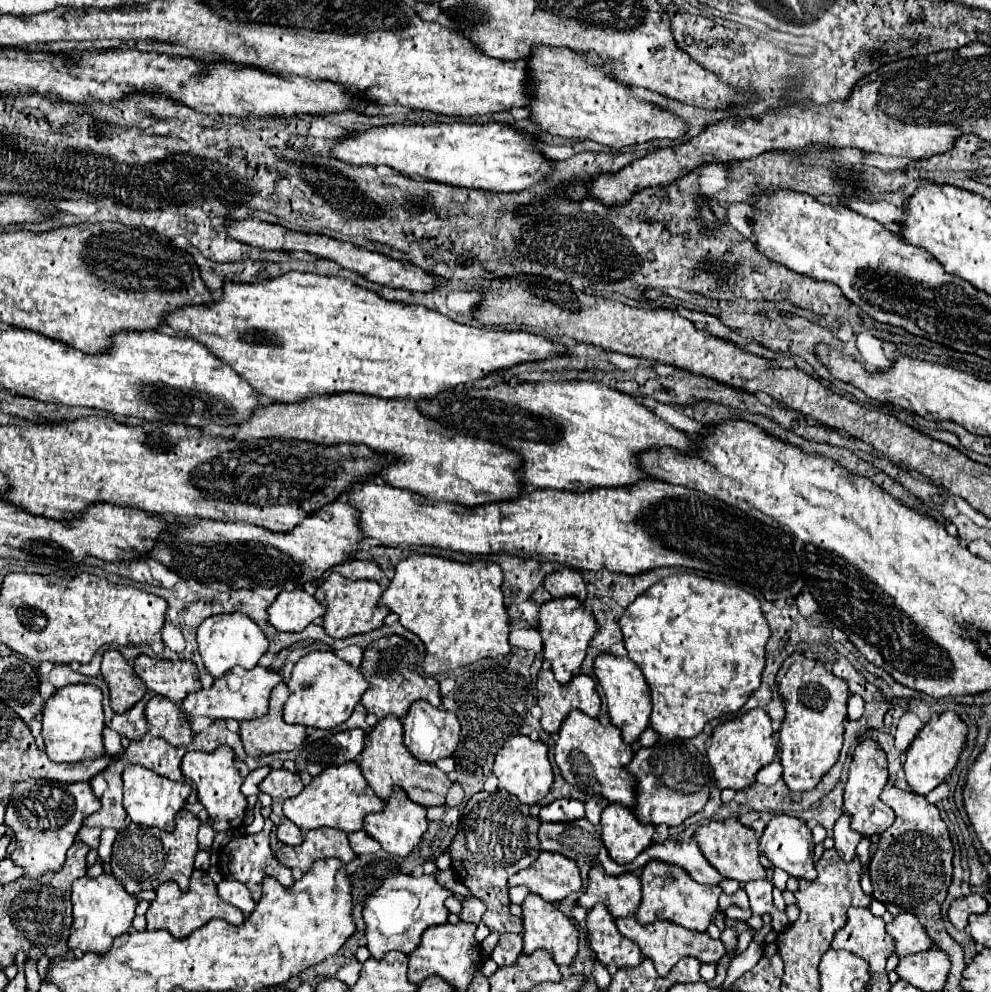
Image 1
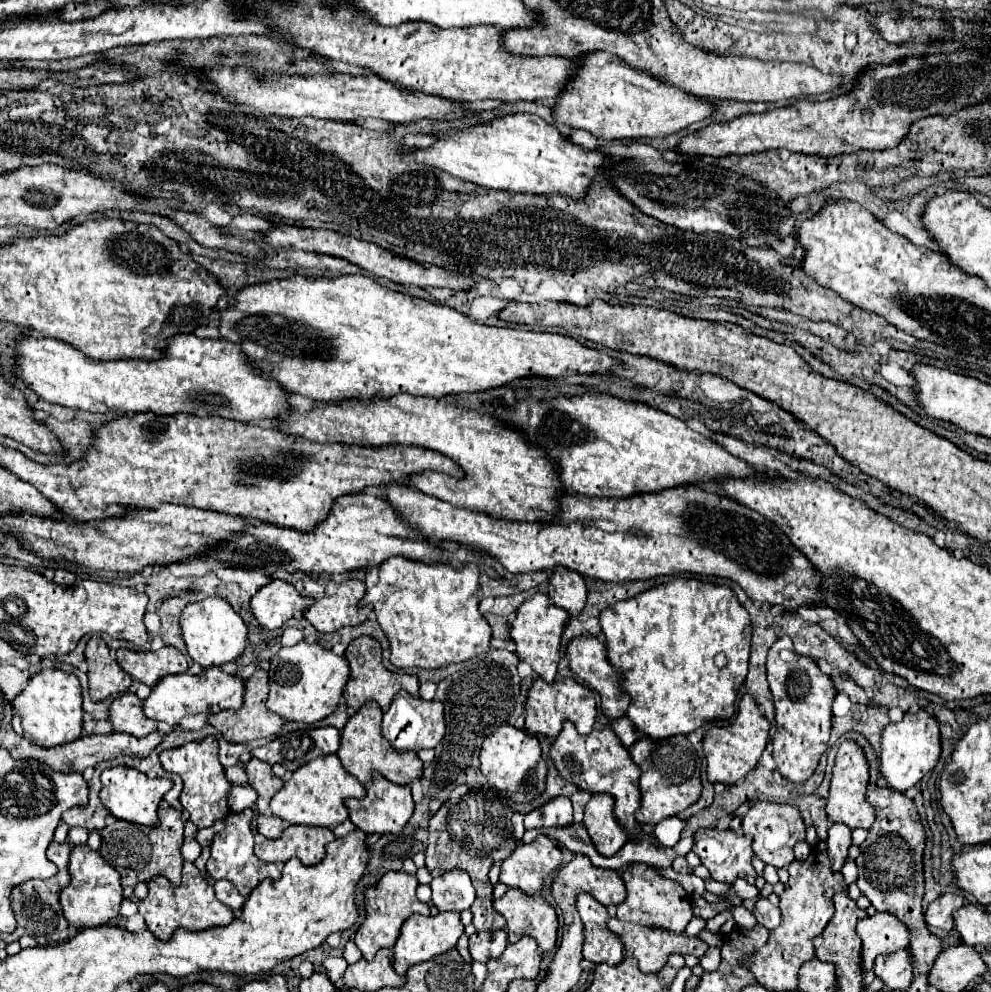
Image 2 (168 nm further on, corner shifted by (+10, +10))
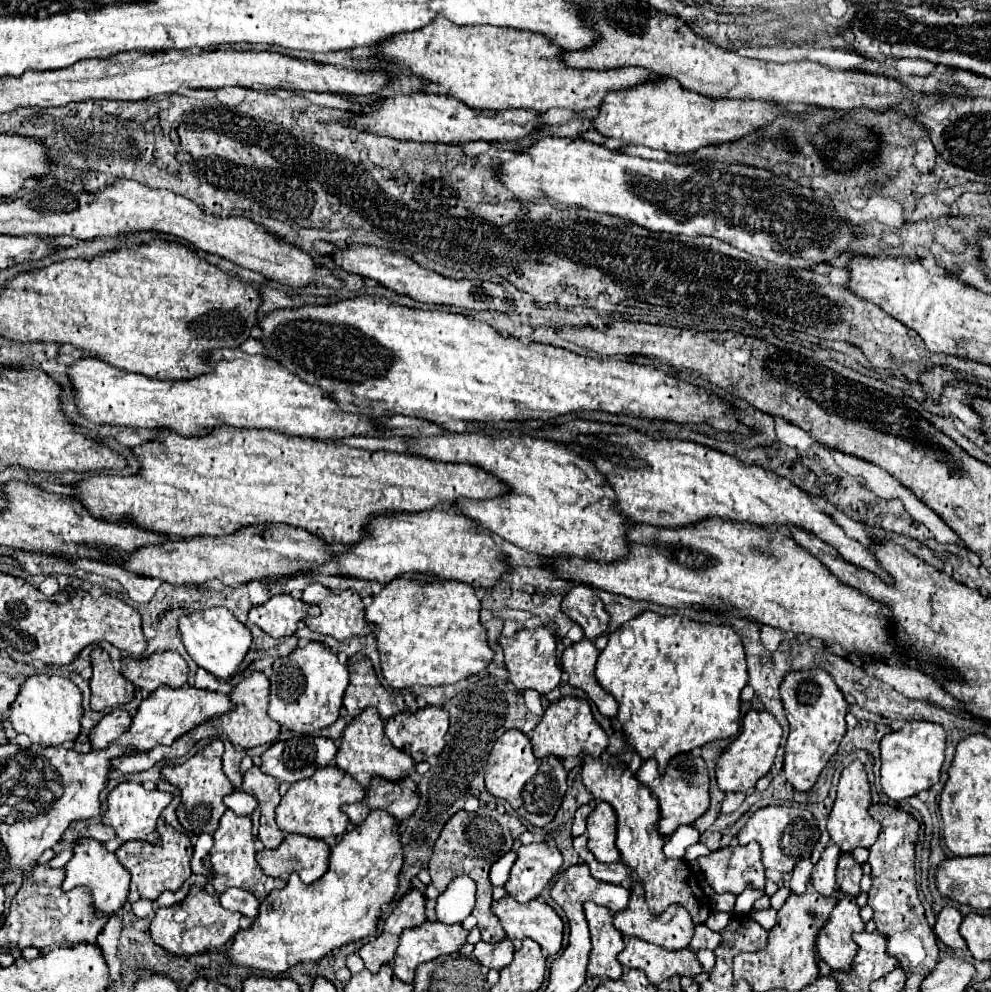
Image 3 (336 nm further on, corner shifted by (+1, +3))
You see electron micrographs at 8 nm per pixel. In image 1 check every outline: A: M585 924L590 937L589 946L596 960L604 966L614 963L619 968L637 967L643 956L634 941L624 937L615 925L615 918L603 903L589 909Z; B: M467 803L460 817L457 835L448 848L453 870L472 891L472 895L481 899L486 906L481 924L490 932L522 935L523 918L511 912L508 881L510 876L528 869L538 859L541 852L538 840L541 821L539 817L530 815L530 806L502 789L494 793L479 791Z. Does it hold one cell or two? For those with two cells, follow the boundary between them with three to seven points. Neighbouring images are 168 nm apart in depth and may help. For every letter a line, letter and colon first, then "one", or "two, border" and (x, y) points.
A: one
B: one

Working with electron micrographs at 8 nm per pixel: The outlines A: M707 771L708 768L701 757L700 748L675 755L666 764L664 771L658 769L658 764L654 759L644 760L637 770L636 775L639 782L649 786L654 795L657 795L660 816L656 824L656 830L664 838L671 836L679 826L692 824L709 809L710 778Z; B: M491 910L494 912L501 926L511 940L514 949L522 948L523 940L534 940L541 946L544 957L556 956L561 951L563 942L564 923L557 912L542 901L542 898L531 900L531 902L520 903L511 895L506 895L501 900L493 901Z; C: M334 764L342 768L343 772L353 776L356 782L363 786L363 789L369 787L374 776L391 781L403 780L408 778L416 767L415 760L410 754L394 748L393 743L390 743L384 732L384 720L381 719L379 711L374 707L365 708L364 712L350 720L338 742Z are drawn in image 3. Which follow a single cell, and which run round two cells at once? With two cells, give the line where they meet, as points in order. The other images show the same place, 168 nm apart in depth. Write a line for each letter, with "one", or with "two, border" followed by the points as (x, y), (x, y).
A: one
B: one
C: one

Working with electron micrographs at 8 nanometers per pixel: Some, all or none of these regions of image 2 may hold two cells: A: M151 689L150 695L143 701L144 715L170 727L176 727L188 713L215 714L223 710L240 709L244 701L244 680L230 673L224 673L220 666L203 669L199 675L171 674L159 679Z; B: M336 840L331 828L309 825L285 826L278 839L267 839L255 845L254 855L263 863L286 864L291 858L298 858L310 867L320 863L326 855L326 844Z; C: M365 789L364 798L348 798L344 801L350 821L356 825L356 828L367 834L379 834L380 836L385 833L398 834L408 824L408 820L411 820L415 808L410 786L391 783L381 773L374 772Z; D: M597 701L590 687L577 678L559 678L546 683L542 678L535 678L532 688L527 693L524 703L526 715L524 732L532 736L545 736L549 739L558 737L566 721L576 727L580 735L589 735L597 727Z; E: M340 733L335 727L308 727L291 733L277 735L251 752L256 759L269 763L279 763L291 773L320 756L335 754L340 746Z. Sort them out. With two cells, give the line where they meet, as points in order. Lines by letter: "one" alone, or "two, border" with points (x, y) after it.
A: one
B: one
C: one
D: one
E: one

